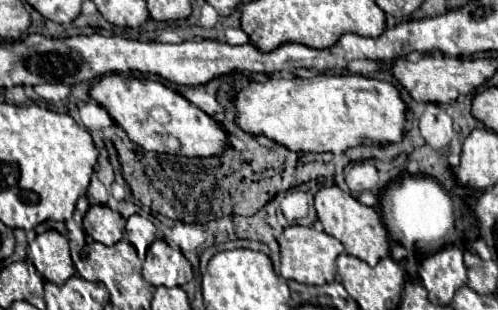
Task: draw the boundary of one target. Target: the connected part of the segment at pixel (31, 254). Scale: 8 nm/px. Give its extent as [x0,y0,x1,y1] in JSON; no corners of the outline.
[27,230,75,284]

